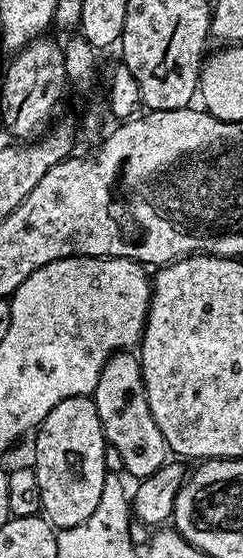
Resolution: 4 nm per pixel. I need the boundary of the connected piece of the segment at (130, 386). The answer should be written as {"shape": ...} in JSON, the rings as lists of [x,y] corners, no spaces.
{"shape":[[[131,350],[116,351],[108,358],[90,397],[98,409],[98,421],[102,421],[105,444],[113,446],[122,456],[124,471],[132,474],[133,480],[150,477],[150,473],[162,469],[162,465],[169,462],[166,437],[162,437],[162,429],[158,429],[154,413],[150,413],[150,405],[146,401],[140,360]]]}

